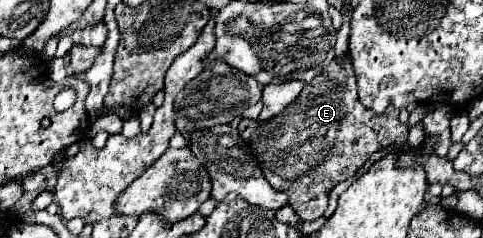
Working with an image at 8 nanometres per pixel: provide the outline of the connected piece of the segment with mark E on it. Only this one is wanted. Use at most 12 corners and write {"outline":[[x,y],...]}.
{"outline":[[351,58],[281,114],[281,136],[239,132],[265,180],[305,222],[391,144],[399,110],[357,98]]}

